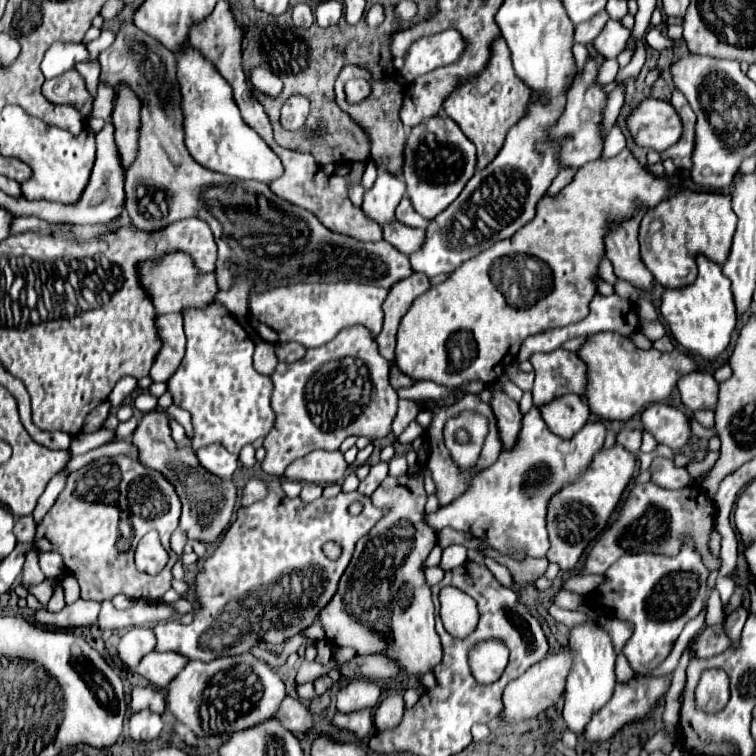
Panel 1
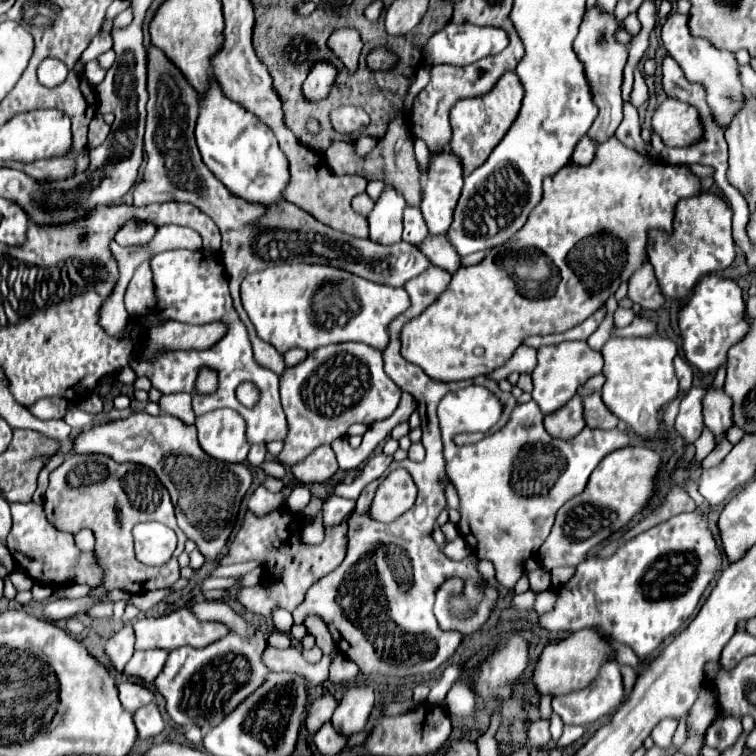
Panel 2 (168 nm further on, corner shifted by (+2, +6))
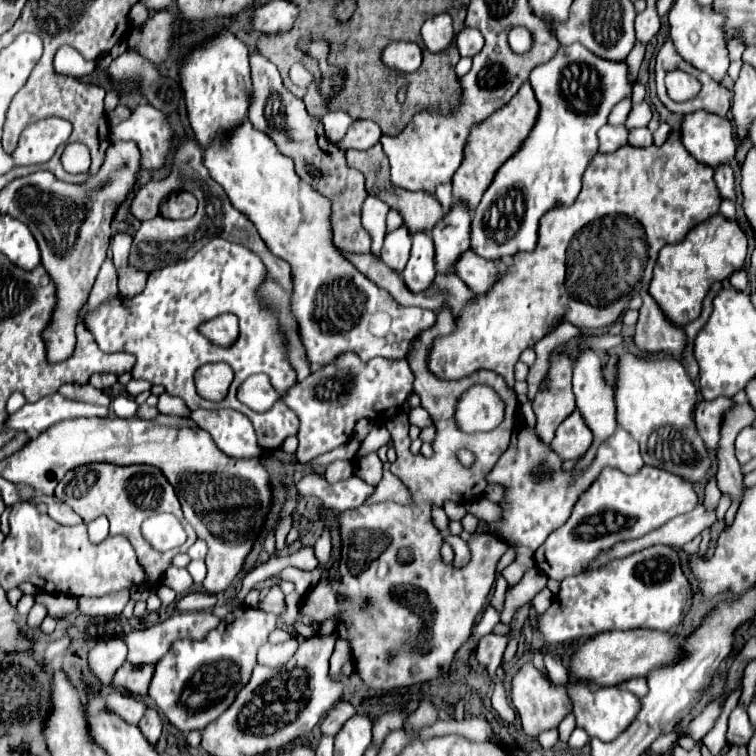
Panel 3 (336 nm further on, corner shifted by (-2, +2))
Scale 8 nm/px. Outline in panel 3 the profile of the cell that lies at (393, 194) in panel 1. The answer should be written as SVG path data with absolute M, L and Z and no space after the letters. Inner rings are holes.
M402 225L400 229L392 231L390 235L386 235L384 247L382 247L382 261L396 273L402 273L406 263L408 263L408 255L410 255L410 233L408 229Z

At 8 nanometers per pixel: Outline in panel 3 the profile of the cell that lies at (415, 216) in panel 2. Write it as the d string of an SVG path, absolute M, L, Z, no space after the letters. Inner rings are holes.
M426 233L412 235L412 257L402 273L406 287L412 293L422 293L436 277L434 269L434 245Z

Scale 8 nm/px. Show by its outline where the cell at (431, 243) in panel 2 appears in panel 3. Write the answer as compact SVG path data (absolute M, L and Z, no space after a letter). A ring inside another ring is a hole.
M466 251L456 263L456 275L476 293L484 295L506 273L508 265L502 261L488 261L474 251Z

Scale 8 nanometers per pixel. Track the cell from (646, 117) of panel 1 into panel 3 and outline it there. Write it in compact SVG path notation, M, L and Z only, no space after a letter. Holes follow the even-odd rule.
M696 111L684 117L682 143L696 161L710 167L730 163L738 151L732 121L708 111Z

